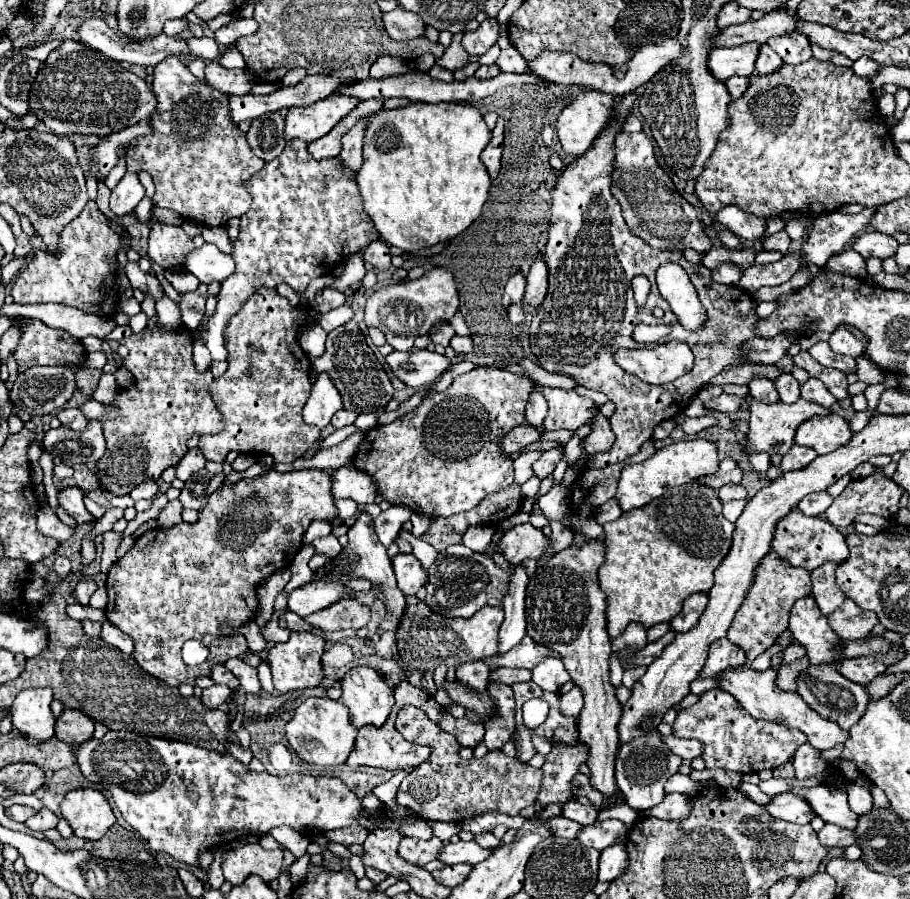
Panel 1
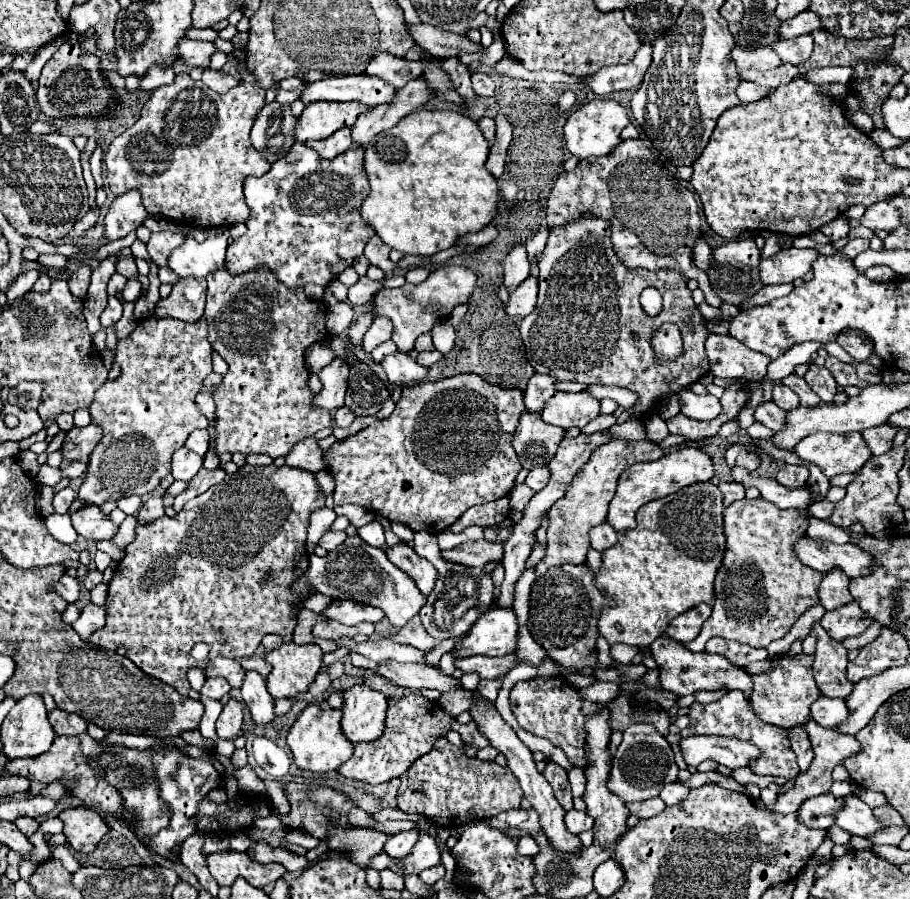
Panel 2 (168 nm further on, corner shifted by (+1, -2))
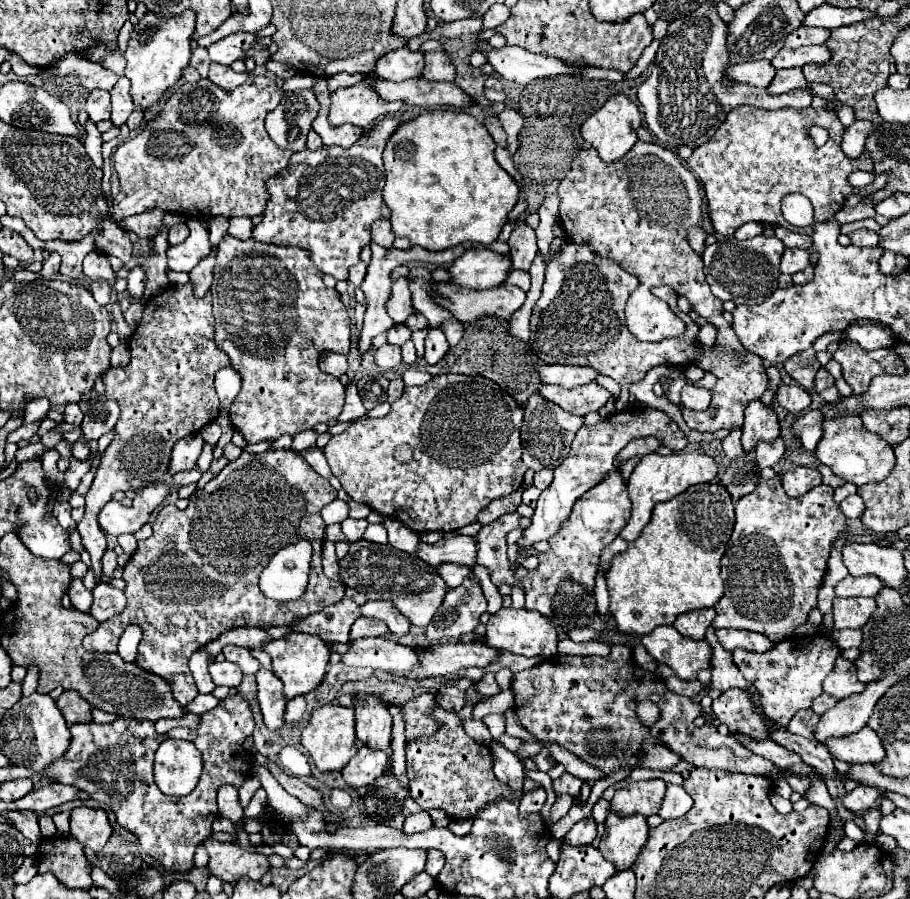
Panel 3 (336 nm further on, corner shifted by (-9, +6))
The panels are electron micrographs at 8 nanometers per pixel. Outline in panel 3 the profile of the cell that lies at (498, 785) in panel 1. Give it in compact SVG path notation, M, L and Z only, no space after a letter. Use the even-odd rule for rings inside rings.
M437 709L435 715L445 725L441 733L435 733L435 737L421 737L421 741L409 741L405 749L411 797L425 811L437 807L453 819L473 819L475 813L479 813L479 809L487 803L497 799L513 799L511 787L495 777L489 747L467 737L461 719L453 711Z

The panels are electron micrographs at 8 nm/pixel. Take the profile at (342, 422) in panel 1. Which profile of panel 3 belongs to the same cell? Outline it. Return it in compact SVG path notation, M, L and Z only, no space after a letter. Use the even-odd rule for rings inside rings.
M349 385L347 387L347 397L345 397L345 407L343 407L343 413L339 415L339 421L355 421L355 419L363 417L365 411L367 409L363 407L363 401L357 395L357 387Z

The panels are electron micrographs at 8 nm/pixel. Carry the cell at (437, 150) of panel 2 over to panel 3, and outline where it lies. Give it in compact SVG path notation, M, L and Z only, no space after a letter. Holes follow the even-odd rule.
M427 111L401 123L387 139L385 151L385 189L383 201L391 209L391 231L395 237L407 237L413 245L429 251L443 251L465 241L489 245L501 233L507 213L519 199L515 179L495 161L495 141L473 115L465 111Z

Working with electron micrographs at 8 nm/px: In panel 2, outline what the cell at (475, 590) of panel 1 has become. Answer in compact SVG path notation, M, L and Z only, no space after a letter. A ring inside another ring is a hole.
M415 533L415 547L413 547L421 557L433 563L433 567L439 571L439 579L435 583L433 593L427 597L427 605L419 611L421 623L425 631L435 637L437 641L445 641L451 637L459 637L471 629L471 625L479 619L481 611L485 611L493 603L493 581L487 577L481 569L465 567L465 565L455 565L447 563L441 557L441 549L437 545L437 535L433 533Z

